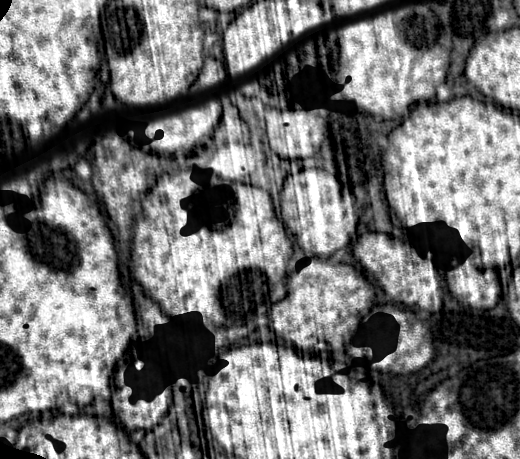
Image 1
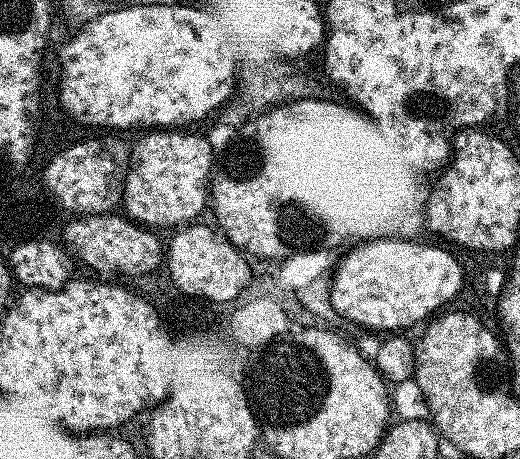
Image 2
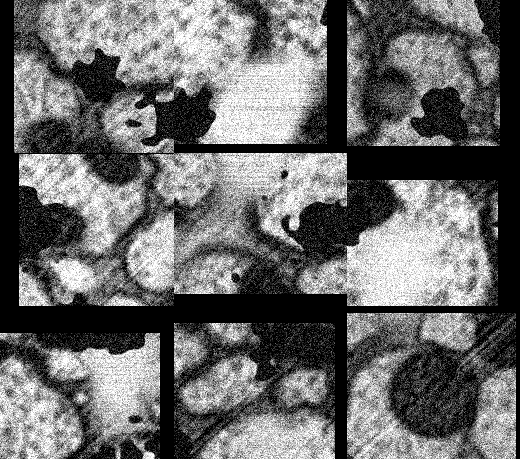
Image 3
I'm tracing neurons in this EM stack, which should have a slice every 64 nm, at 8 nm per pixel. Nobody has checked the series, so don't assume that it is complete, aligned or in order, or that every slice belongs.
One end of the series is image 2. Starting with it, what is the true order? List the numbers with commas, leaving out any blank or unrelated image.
2, 1, 3

